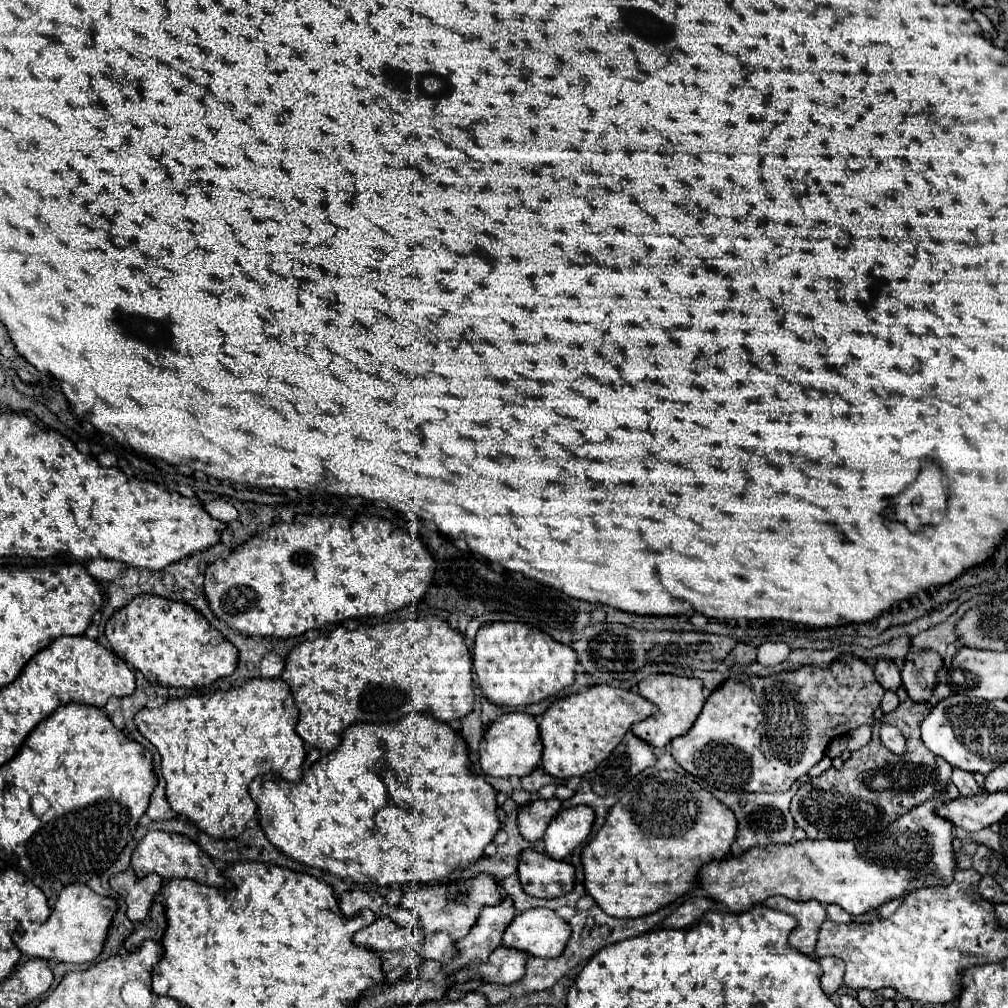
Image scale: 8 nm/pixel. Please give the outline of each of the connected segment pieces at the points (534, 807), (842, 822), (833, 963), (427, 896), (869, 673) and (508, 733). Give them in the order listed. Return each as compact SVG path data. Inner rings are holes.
M537 798L537 800L521 806L519 816L517 816L521 836L525 840L531 840L531 842L541 840L543 834L545 834L547 824L551 822L551 818L559 810L561 810L561 800L557 800L557 798L551 798L551 800Z
M905 700L893 712L909 712L909 722L899 714L885 714L883 720L877 720L873 724L871 742L851 752L851 758L843 762L843 768L829 768L821 776L811 778L799 786L791 802L791 814L797 826L807 832L807 838L853 840L885 830L901 814L907 814L913 806L921 804L925 798L931 798L935 790L941 790L949 784L953 768L949 766L949 762L927 750L919 736L921 718L929 714L929 708L925 704ZM883 724L895 724L901 728L907 740L905 754L893 754L883 746L879 738Z
M827 956L827 958L815 958L819 966L823 968L821 976L821 988L825 994L833 994L841 984L843 984L843 974L845 974L845 962L837 956Z
M477 874L475 878L467 878L467 880L453 880L447 884L439 882L433 886L411 890L403 894L401 906L409 908L419 918L423 932L427 934L447 932L453 938L453 942L457 942L475 926L485 906L497 906L501 904L501 900L503 900L503 894L497 886L497 880L491 874Z
M853 654L839 656L839 660L833 660L827 668L801 666L795 672L777 672L771 676L727 678L711 692L695 726L669 744L671 756L685 772L723 792L785 792L823 758L833 738L847 736L847 732L861 724L871 724L873 710L879 708L883 694L885 688L877 682L873 668ZM737 684L741 684L739 690L743 690L739 694L735 694Z
M509 712L499 716L495 722L491 722L483 734L483 740L479 744L479 762L485 774L499 776L499 778L511 778L511 776L525 776L533 768L537 768L541 758L541 736L537 722L527 712Z

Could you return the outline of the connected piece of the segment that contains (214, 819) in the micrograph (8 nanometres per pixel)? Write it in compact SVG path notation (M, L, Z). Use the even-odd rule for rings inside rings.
M251 678L243 686L217 690L199 696L171 698L159 708L143 708L135 716L139 732L159 750L161 770L167 782L167 800L171 808L193 820L213 838L235 838L255 814L255 802L249 796L249 784L257 774L273 772L285 780L301 780L305 762L305 742L295 732L297 706L289 684L281 678Z

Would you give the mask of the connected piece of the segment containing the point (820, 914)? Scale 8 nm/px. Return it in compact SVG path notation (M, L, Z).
M775 896L769 898L765 902L769 908L781 910L789 916L793 916L799 924L797 928L789 934L789 944L807 954L813 956L815 954L815 942L817 942L817 932L821 928L821 924L825 922L825 906L821 906L817 900L807 900L807 902L795 902L789 900L785 896Z

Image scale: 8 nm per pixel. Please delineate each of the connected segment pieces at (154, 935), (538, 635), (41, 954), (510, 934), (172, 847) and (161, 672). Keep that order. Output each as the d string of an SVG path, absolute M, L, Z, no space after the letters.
M155 898L153 900L153 906L149 910L149 918L145 918L145 922L137 924L133 934L125 940L125 950L131 952L131 950L137 950L137 946L143 942L143 940L155 940L159 942L163 938L163 932L165 932L165 908L163 908L163 902L161 898Z
M487 622L479 628L473 646L473 672L483 696L499 706L541 702L575 680L577 654L535 626L521 622Z
M69 884L61 890L51 916L45 922L25 922L17 926L13 934L13 944L21 950L23 956L73 964L91 962L99 956L103 948L107 928L115 912L117 904L113 898L99 896L85 884Z
M533 908L513 918L503 932L503 946L521 950L529 956L557 958L563 952L569 936L569 924L553 910Z
M155 830L147 832L133 852L131 868L137 874L137 878L143 878L143 876L155 872L165 880L189 878L189 880L195 880L195 882L207 884L207 886L225 884L225 878L221 876L219 868L211 862L211 858L189 836L183 836L183 834L169 834L169 832L155 832Z
M141 594L117 610L105 624L105 636L119 658L123 658L131 668L141 670L149 682L163 686L201 688L215 682L217 678L233 674L237 666L237 648L219 630L211 628L209 622L193 606L155 594Z

